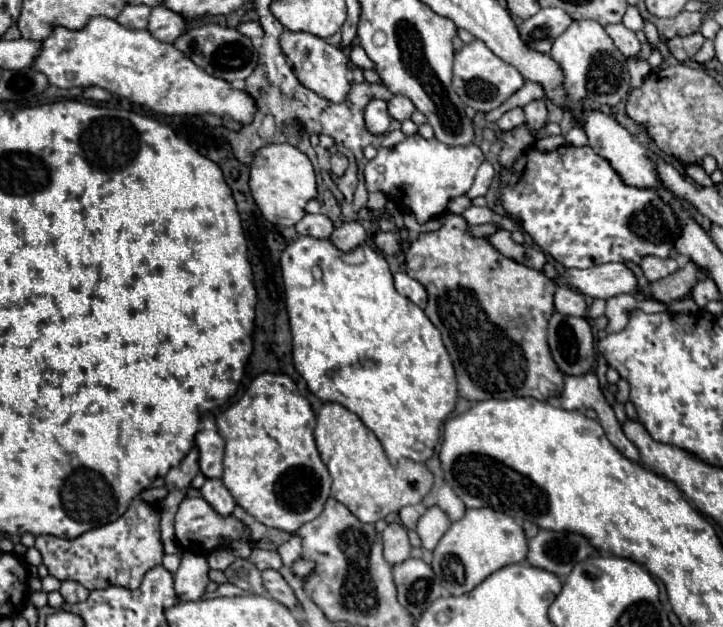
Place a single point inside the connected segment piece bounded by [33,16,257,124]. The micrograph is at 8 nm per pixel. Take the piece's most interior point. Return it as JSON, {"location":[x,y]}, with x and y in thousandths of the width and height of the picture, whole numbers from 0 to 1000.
{"location":[183,100]}

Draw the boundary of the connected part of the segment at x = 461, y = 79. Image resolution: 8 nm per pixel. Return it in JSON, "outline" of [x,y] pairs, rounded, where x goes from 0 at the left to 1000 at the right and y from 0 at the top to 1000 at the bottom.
{"outline":[[[657,64],[651,70],[643,70],[629,86],[629,147],[640,159],[643,169],[651,169],[663,179],[679,179],[682,172],[693,169],[704,153],[710,153],[715,144],[723,140],[726,128],[723,121],[704,102],[698,102],[693,93],[687,93],[665,64]]]}

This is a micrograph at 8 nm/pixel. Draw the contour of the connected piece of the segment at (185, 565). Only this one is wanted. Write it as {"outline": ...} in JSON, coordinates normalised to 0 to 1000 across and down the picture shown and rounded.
{"outline":[[[253,884],[250,903],[242,912],[242,944],[250,957],[275,957],[289,931],[289,900],[281,887]]]}

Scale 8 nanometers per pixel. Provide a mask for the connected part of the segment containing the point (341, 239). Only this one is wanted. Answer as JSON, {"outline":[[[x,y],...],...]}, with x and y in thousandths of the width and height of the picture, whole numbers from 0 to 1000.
{"outline":[[[477,354],[461,367],[461,376],[455,376],[455,383],[472,402],[483,402],[508,386],[508,370],[497,354]]]}

